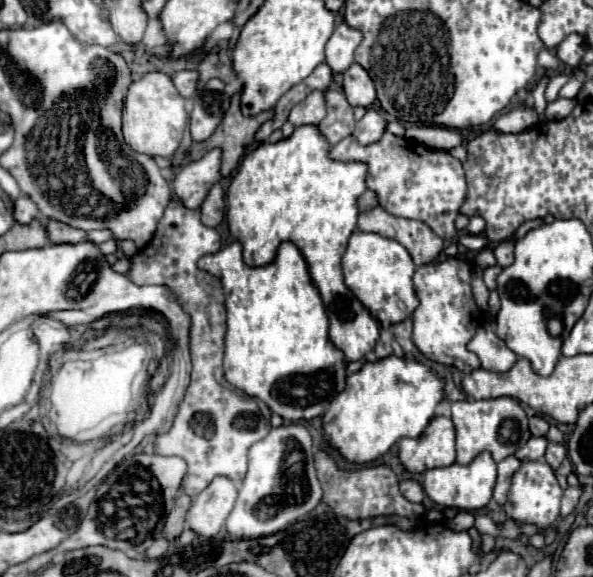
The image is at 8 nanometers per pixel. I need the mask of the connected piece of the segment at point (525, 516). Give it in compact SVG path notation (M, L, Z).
M524 461L512 477L512 487L508 491L508 501L504 503L504 511L516 523L522 525L530 523L536 525L538 529L548 529L554 527L560 517L560 499L562 499L562 489L550 465L546 461Z

